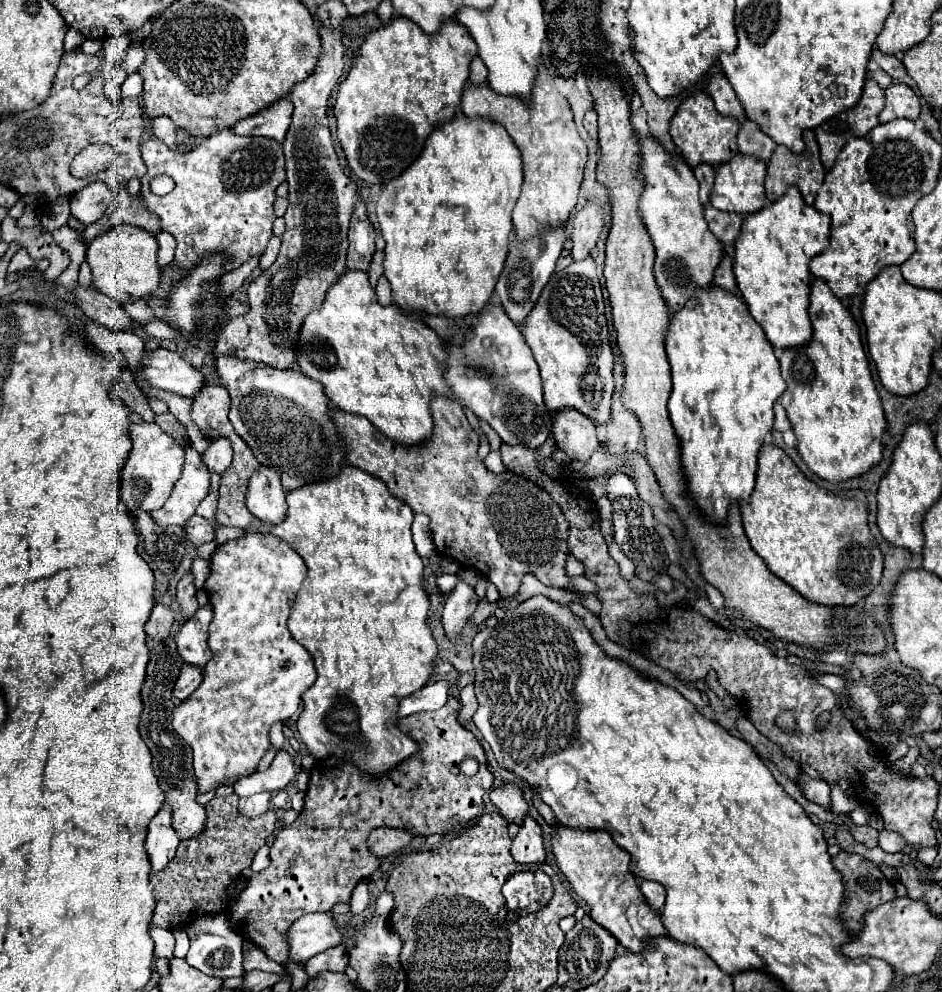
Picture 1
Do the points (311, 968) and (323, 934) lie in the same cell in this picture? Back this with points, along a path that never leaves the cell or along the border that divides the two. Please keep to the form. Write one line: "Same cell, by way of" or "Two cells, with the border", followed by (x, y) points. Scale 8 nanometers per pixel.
Two cells, with the border (305, 963), (308, 962), (308, 959), (328, 949), (337, 947), (341, 942), (345, 941)

